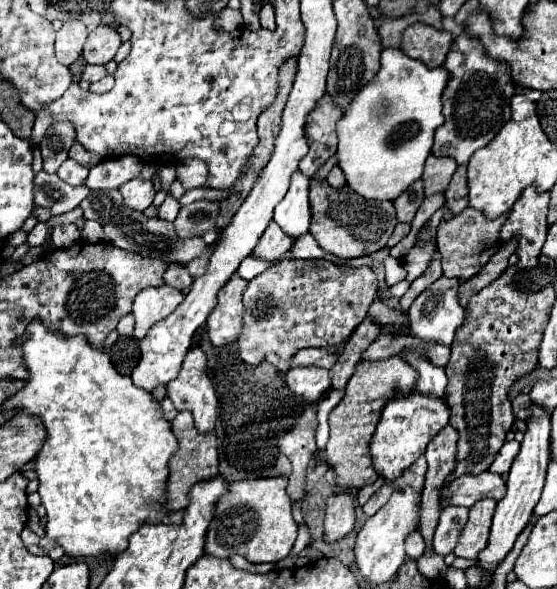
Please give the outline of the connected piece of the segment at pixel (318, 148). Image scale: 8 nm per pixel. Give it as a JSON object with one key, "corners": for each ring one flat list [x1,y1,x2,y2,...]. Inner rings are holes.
{"corners":[[324,93,324,97,310,111,306,121,306,137,310,151,302,157,302,169,306,171,306,175,314,175,324,165,324,161,336,153,336,123,340,117,342,111,332,103,328,93]]}

